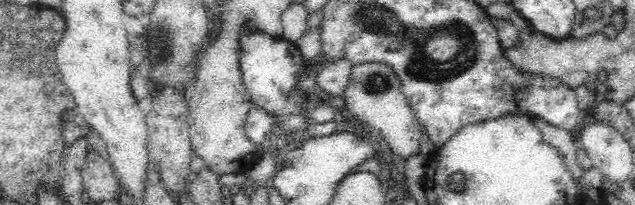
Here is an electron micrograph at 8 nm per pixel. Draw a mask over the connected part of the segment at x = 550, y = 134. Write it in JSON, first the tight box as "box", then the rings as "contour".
{"box":[532,119,584,184],"contour":[[[533,119],[532,124],[539,128],[544,142],[559,151],[567,170],[572,174],[574,181],[578,184],[584,174],[584,170],[577,163],[576,150],[579,147],[577,139],[573,139],[570,132],[558,130],[556,127],[550,127],[545,121],[541,121],[541,119]]]}

